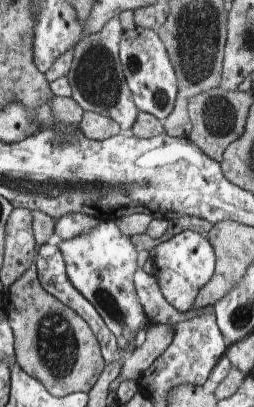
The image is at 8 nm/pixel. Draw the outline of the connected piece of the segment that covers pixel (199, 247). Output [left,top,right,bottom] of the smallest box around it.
[153,231,217,313]

